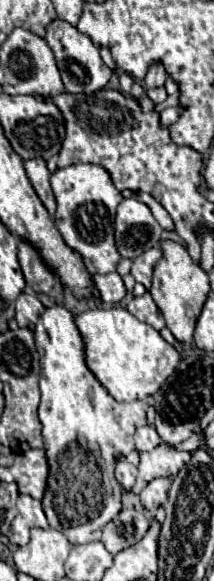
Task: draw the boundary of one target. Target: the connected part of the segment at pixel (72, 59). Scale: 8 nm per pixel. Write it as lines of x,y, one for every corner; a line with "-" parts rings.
54,19
48,25
44,39
56,57
56,63
58,63
66,91
70,91
70,93
94,93
94,91
104,89
108,85
112,71
100,59
98,47
86,35
82,35
74,25
70,25
64,19

